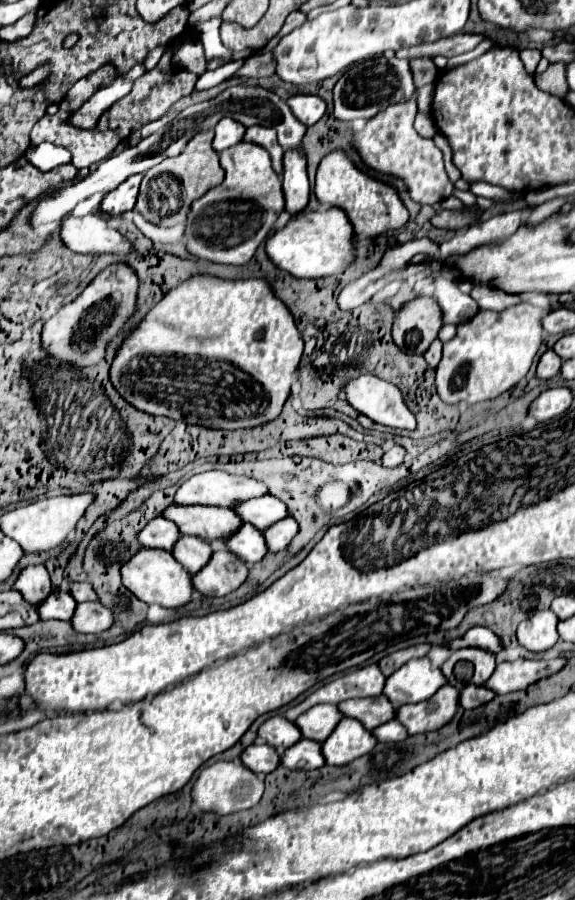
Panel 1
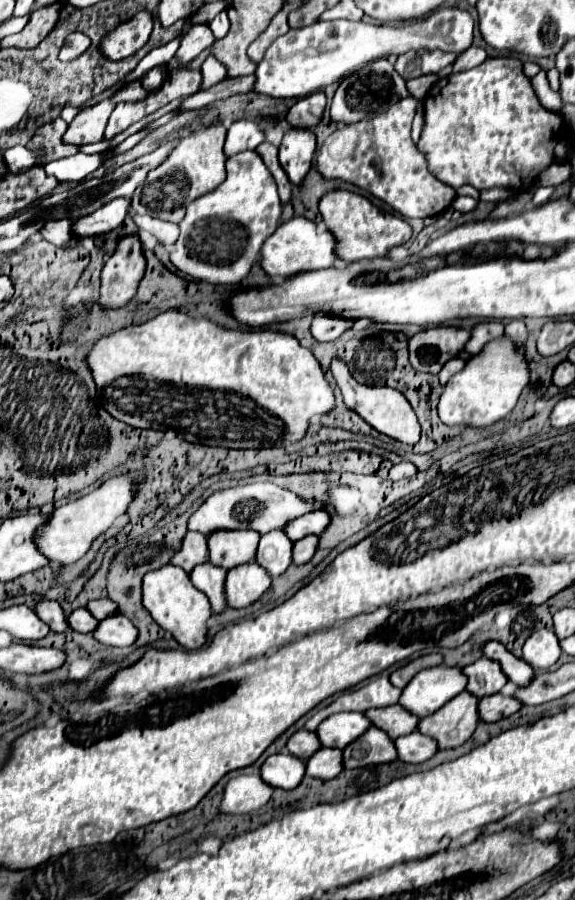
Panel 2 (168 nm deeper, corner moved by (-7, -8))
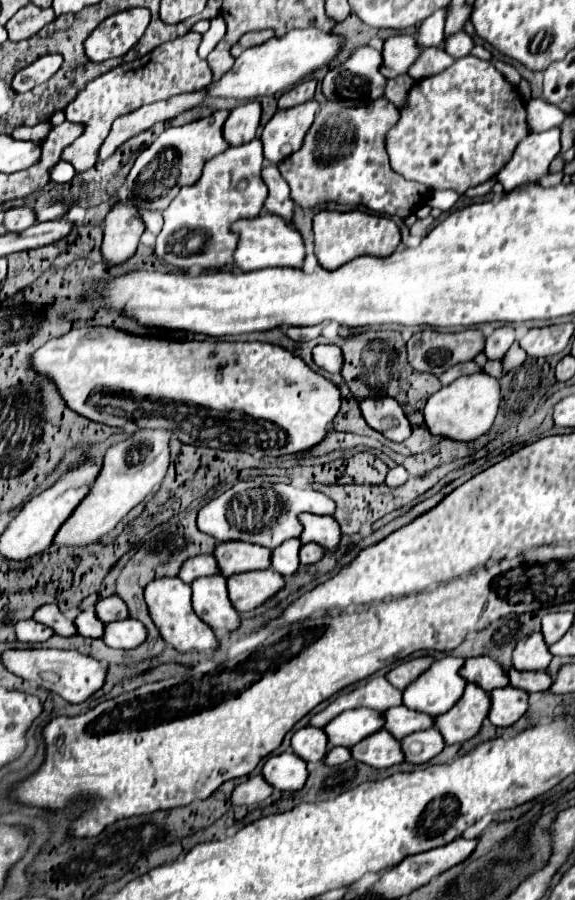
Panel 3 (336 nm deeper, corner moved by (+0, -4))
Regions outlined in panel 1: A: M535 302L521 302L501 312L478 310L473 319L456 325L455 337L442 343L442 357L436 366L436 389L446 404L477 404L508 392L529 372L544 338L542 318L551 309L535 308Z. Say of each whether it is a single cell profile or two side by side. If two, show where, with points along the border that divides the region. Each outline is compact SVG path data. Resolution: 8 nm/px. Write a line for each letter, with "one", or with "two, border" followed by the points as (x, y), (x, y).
A: one

